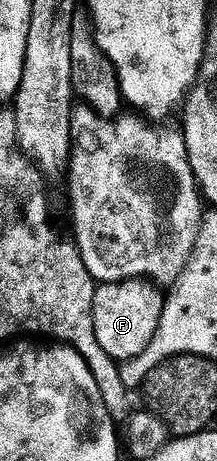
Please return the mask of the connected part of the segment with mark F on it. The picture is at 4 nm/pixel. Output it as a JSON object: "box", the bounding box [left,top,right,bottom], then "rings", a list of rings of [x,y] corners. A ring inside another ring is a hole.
{"box":[93,280,166,362],"rings":[[[124,280],[118,284],[98,283],[93,317],[95,318],[95,338],[103,346],[103,354],[118,362],[128,362],[139,358],[155,338],[159,330],[161,315],[165,309],[166,297],[160,296],[158,289],[145,280]]]}

